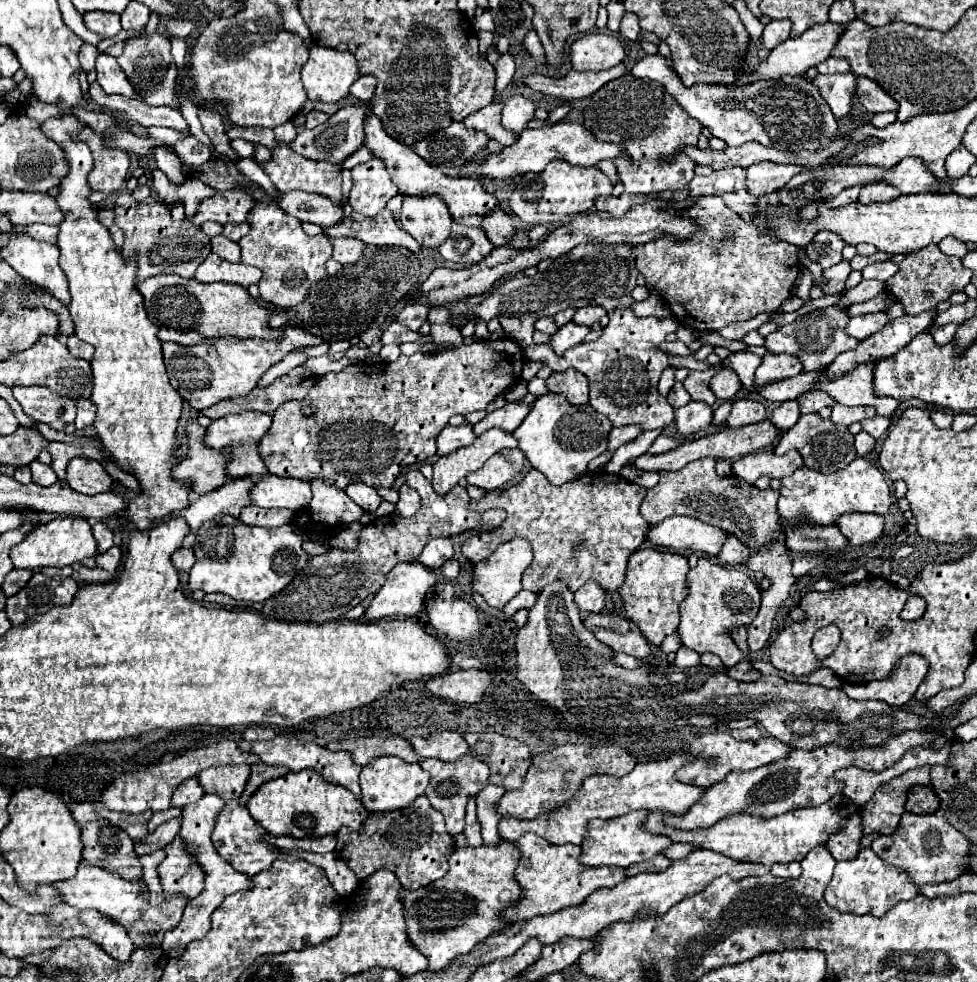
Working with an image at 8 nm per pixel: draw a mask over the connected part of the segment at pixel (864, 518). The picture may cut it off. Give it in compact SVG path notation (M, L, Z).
M852 514L852 516L840 516L840 532L848 536L850 544L870 544L882 538L884 534L884 516L872 516L872 514Z

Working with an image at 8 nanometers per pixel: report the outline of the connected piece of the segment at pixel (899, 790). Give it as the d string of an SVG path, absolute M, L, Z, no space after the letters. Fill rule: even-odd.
M930 766L916 768L912 772L906 772L904 776L898 776L896 780L890 780L888 784L880 786L874 792L874 796L860 810L864 836L892 834L904 812L908 790L918 784L922 784L922 786L930 784Z

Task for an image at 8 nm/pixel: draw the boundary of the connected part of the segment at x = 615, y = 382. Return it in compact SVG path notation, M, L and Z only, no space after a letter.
M614 312L610 316L610 322L602 328L602 334L598 340L588 342L588 344L578 344L576 348L570 348L564 352L564 356L556 356L548 344L530 344L524 348L526 360L544 360L554 372L566 370L566 368L576 368L590 380L590 406L604 414L612 426L628 426L636 424L642 428L642 432L648 430L658 430L658 428L668 428L674 422L674 408L670 402L658 392L658 380L662 370L668 366L668 354L660 350L660 344L666 340L670 332L678 330L678 322L674 318L670 320L656 320L656 318L636 318L632 312Z

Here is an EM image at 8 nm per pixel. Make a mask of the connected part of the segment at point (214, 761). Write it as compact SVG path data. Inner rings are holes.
M222 740L222 742L212 744L212 746L204 746L204 748L198 748L198 750L188 750L188 752L184 752L182 756L174 758L168 764L148 766L142 772L126 774L126 776L116 778L114 784L108 786L108 790L104 792L102 802L108 810L114 810L114 812L128 812L128 814L142 814L146 810L162 812L162 810L170 808L170 796L184 780L198 776L204 768L210 768L210 766L234 766L234 764L252 766L252 764L260 764L260 758L256 754L242 752L238 748L238 744L232 742L232 740Z

